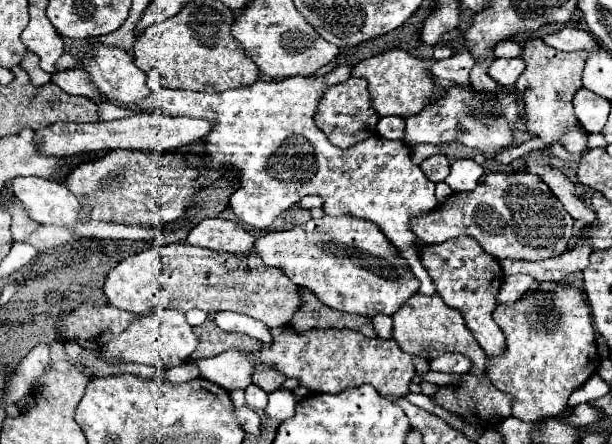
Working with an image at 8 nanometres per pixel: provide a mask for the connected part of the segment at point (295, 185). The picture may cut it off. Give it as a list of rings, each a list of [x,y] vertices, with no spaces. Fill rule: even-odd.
[[[348,65],[337,66],[327,74],[321,76],[295,76],[295,78],[283,78],[283,80],[257,80],[255,84],[247,88],[237,88],[229,92],[219,94],[207,94],[207,92],[191,92],[191,90],[151,90],[149,96],[137,100],[137,108],[141,112],[159,110],[161,114],[167,114],[171,118],[175,116],[191,116],[191,118],[207,118],[213,122],[213,128],[207,136],[203,136],[205,144],[205,168],[217,168],[217,166],[231,166],[239,174],[239,188],[231,196],[229,206],[233,208],[235,216],[259,230],[267,230],[273,224],[273,218],[277,218],[281,212],[285,212],[289,206],[297,204],[307,194],[317,194],[323,198],[323,212],[329,216],[357,216],[365,218],[379,226],[379,230],[387,236],[387,240],[407,258],[407,264],[411,266],[411,272],[415,278],[419,278],[419,292],[421,294],[435,294],[433,280],[429,278],[427,270],[423,268],[417,252],[417,238],[411,232],[411,222],[419,214],[427,214],[437,204],[435,200],[435,184],[421,172],[417,164],[411,162],[411,150],[405,146],[405,142],[397,140],[385,140],[379,136],[371,136],[347,150],[341,150],[333,146],[327,136],[315,126],[315,110],[319,106],[319,100],[323,98],[325,88],[335,86],[339,82],[346,81],[352,72]]]

